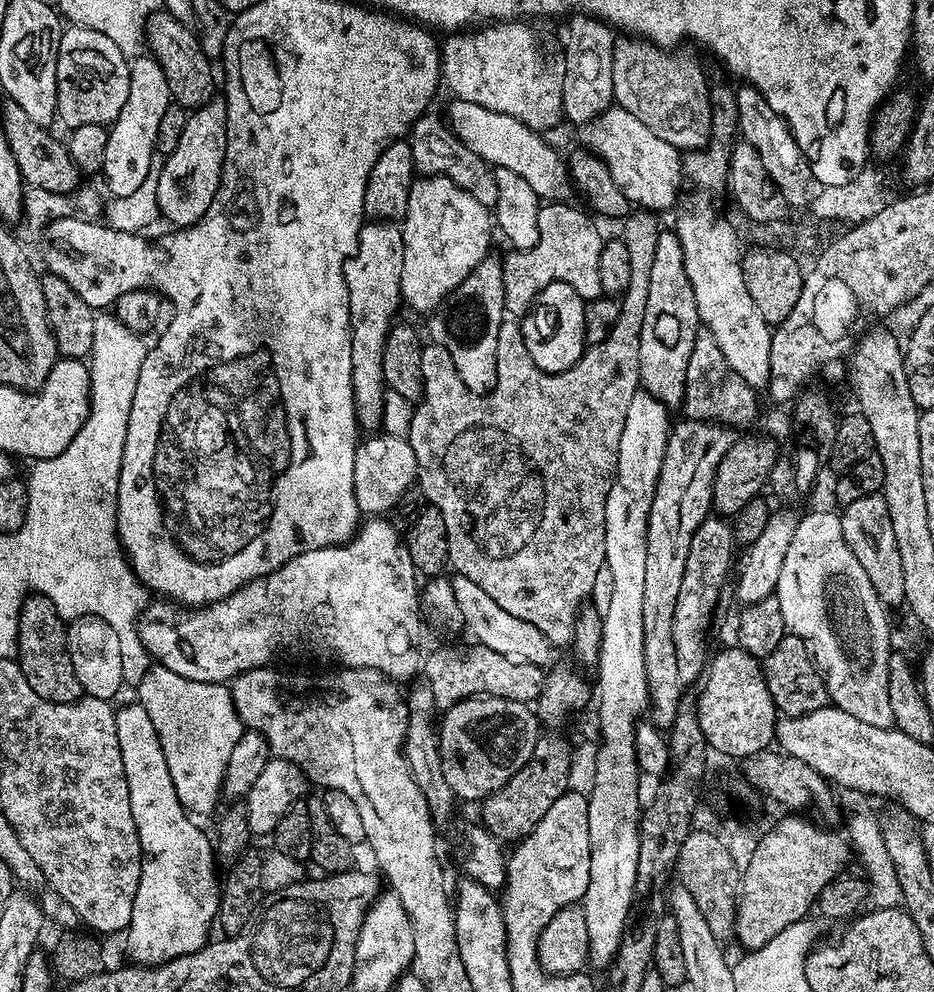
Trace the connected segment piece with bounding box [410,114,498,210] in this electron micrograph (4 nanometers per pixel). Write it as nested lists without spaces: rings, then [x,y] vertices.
[[[425,114],[416,119],[410,133],[412,145],[412,161],[416,164],[416,172],[424,176],[445,176],[454,181],[462,190],[466,190],[482,206],[495,209],[498,202],[498,185],[494,183],[494,171],[490,165],[467,148],[452,132],[443,119],[433,114]]]

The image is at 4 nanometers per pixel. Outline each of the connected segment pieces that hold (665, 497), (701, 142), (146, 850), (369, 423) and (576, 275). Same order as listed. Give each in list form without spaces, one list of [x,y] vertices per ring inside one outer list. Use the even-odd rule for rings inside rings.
[[[680,418],[677,424],[675,421],[668,433],[662,470],[658,474],[658,486],[654,490],[654,502],[650,502],[650,518],[646,530],[646,587],[642,602],[642,634],[644,655],[649,657],[646,662],[646,678],[650,689],[650,720],[660,730],[672,727],[682,693],[678,678],[678,654],[674,654],[674,610],[678,606],[678,590],[682,590],[682,574],[686,574],[686,558],[690,558],[690,542],[694,542],[698,526],[702,526],[702,522],[709,519],[713,511],[714,474],[718,462],[722,462],[726,450],[730,450],[733,439],[733,429],[722,424],[687,418]]]
[[[621,35],[613,46],[613,98],[619,107],[630,110],[634,118],[654,130],[662,142],[670,142],[681,153],[703,150],[713,139],[710,83],[699,62],[683,56],[680,50],[668,51],[643,38]]]
[[[132,702],[125,708],[117,707],[116,725],[118,726],[118,750],[122,750],[124,759],[122,766],[126,774],[126,786],[130,790],[130,814],[134,814],[134,826],[136,833],[140,839],[140,858],[142,860],[142,874],[140,875],[140,883],[138,884],[138,894],[134,898],[134,910],[132,917],[126,929],[126,937],[128,936],[128,952],[133,956],[135,963],[140,966],[155,966],[164,964],[167,960],[173,960],[179,956],[185,956],[191,952],[198,951],[199,948],[204,947],[209,943],[210,935],[208,931],[214,928],[214,921],[217,919],[220,910],[220,889],[221,885],[218,883],[218,876],[216,880],[216,870],[218,871],[217,859],[214,855],[214,844],[208,836],[199,828],[197,821],[193,819],[189,813],[184,811],[184,807],[178,802],[178,794],[172,788],[172,779],[170,778],[170,770],[166,766],[166,754],[162,754],[162,746],[158,734],[154,730],[154,722],[150,722],[150,714],[146,714],[146,710],[139,702]]]
[[[368,222],[360,229],[358,250],[344,261],[344,281],[348,283],[350,298],[350,326],[352,327],[352,385],[354,386],[354,402],[356,403],[356,423],[365,433],[372,434],[383,422],[383,402],[386,393],[384,375],[382,374],[382,356],[386,346],[388,331],[397,319],[396,307],[401,307],[400,275],[404,261],[404,233],[396,222]]]
[[[568,202],[545,203],[538,214],[538,242],[532,248],[509,251],[509,256],[503,257],[504,307],[509,313],[527,313],[540,291],[550,286],[550,282],[566,282],[574,286],[585,302],[600,299],[598,254],[602,254],[605,237],[600,236],[597,221],[587,211],[579,212],[571,206]]]

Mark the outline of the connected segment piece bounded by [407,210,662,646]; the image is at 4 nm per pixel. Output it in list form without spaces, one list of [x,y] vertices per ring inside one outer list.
[[[636,210],[624,217],[622,239],[626,250],[630,253],[630,286],[619,297],[620,313],[618,322],[614,322],[612,329],[606,334],[601,344],[591,345],[580,357],[580,361],[565,372],[543,372],[534,366],[534,358],[530,358],[530,350],[524,345],[524,329],[515,319],[505,319],[504,325],[498,330],[498,378],[496,389],[486,396],[474,394],[462,382],[450,354],[442,346],[428,342],[422,350],[422,382],[424,383],[424,397],[419,400],[413,410],[413,421],[407,440],[414,450],[416,459],[416,479],[418,488],[424,491],[429,505],[437,508],[446,522],[446,538],[448,539],[448,562],[457,573],[470,578],[477,586],[482,586],[490,597],[507,613],[520,618],[522,622],[530,622],[530,626],[538,626],[542,634],[553,646],[571,645],[574,634],[576,614],[582,605],[591,597],[591,588],[598,570],[606,565],[606,498],[612,489],[612,482],[616,479],[618,466],[618,442],[622,442],[622,426],[626,426],[626,410],[630,410],[630,398],[641,387],[640,382],[640,335],[642,321],[646,319],[646,298],[650,291],[650,269],[654,263],[654,250],[658,247],[658,238],[662,225],[657,217],[648,210]]]

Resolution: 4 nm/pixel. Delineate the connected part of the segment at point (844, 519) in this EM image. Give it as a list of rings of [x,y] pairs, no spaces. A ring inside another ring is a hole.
[[[883,495],[863,496],[858,502],[843,505],[839,517],[846,546],[854,550],[854,558],[858,558],[862,570],[866,570],[866,578],[870,578],[880,601],[889,609],[901,607],[906,598],[906,577],[902,575],[902,558],[898,558],[898,542],[894,538],[894,526],[890,526],[890,510],[886,510]]]

